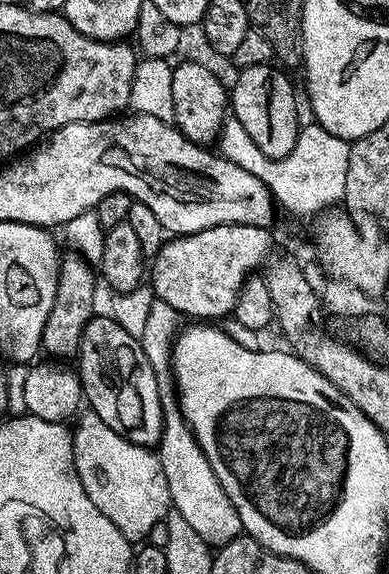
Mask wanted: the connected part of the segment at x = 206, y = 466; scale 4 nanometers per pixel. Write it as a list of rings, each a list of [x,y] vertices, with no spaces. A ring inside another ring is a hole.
[[[154,298],[150,316],[146,320],[146,328],[139,337],[144,355],[155,373],[164,415],[164,425],[157,444],[158,459],[167,478],[170,504],[174,510],[183,514],[183,517],[190,522],[191,529],[194,529],[199,537],[203,537],[210,547],[216,549],[223,544],[229,544],[231,540],[242,534],[242,521],[239,520],[238,510],[231,504],[231,499],[219,484],[214,469],[207,461],[202,447],[198,445],[197,438],[194,437],[181,412],[172,371],[172,346],[181,327],[179,322],[181,322],[181,316],[171,308],[171,305],[162,299]]]

